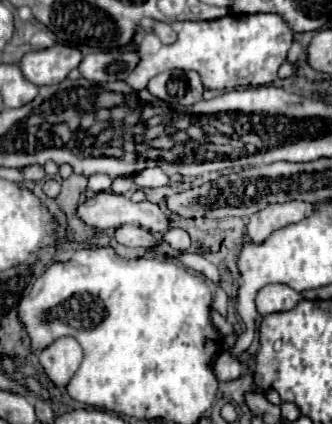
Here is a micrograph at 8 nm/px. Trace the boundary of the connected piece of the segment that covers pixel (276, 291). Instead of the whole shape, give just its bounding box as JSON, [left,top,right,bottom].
[256,285,300,315]

